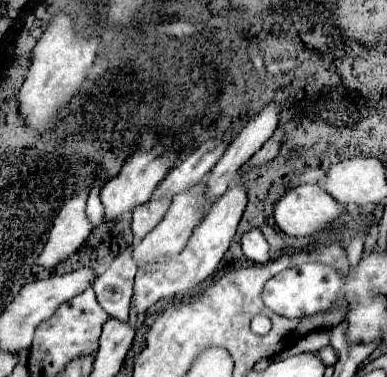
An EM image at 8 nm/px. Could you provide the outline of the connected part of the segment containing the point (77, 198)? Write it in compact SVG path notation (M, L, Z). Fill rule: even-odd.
M83 186L77 192L73 192L71 198L65 200L49 232L49 240L37 260L39 266L53 268L55 264L71 256L87 240L93 228L85 214L87 196L89 196L89 186Z

